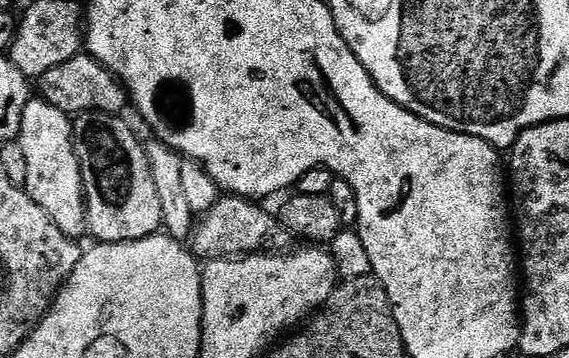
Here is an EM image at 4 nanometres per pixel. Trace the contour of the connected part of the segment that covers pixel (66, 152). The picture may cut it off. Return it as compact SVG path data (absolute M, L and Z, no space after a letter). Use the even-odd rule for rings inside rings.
M39 96L30 97L27 108L23 108L23 124L19 141L27 160L27 180L23 189L29 193L31 200L35 200L35 204L39 204L39 208L43 208L43 212L47 212L47 216L51 216L51 220L55 220L55 228L59 228L63 236L74 240L86 237L85 189L79 160L75 156L73 147L73 123L70 115L59 112L59 108L51 108L51 104L47 104Z

